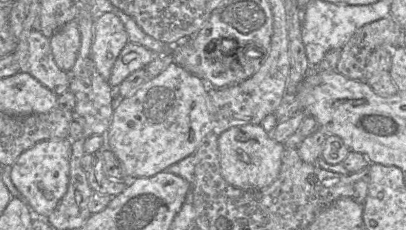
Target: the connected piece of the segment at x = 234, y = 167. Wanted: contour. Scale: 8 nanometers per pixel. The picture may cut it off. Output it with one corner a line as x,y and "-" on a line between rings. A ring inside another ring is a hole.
247,124
231,127
221,133
218,136
218,149
221,175
227,183
242,190
263,190
278,178
285,147
284,144
275,141
272,132
266,132
260,124

